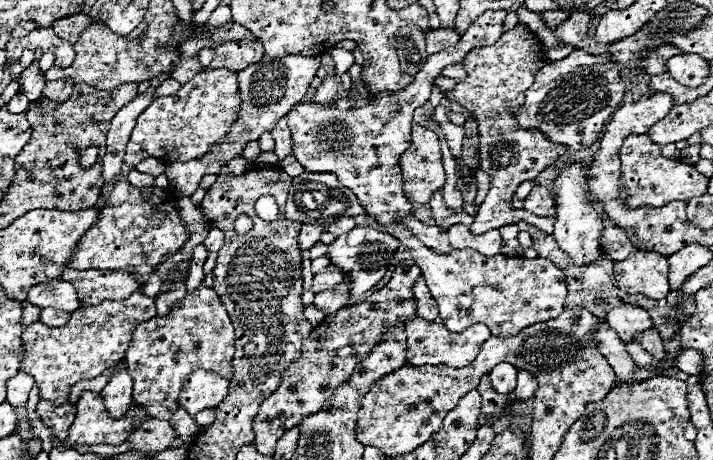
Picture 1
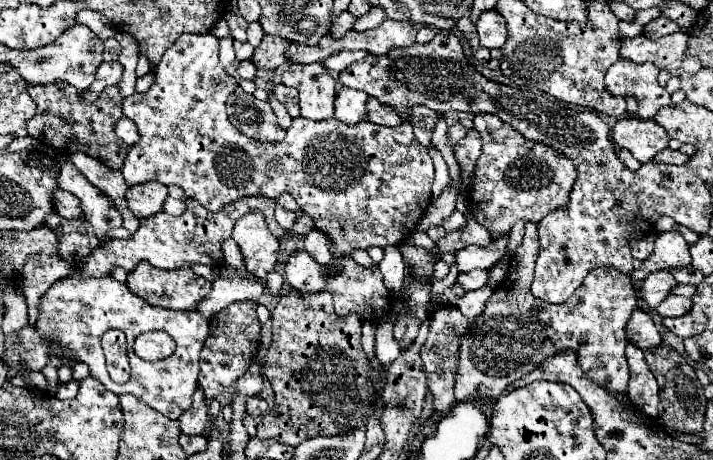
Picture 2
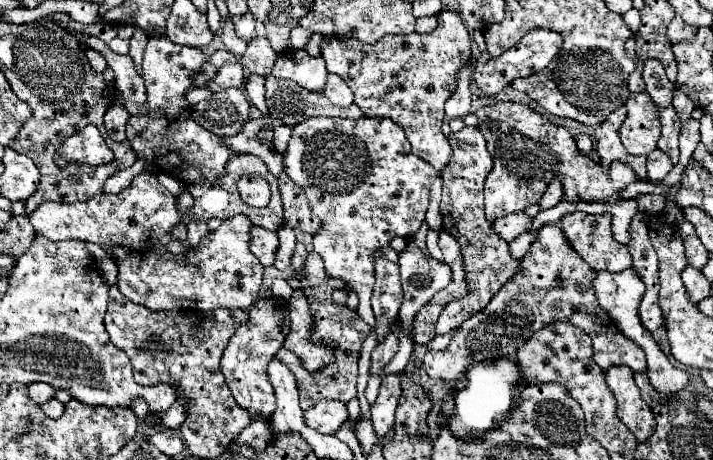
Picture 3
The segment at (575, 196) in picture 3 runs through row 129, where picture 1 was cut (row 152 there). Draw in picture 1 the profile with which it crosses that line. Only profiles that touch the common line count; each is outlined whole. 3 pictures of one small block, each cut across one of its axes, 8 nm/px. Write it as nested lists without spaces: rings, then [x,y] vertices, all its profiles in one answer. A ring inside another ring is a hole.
[[[516,26],[504,32],[494,44],[474,48],[462,60],[462,66],[468,70],[468,78],[460,80],[452,92],[444,92],[450,100],[462,104],[470,110],[478,122],[478,152],[480,152],[480,166],[490,176],[490,190],[474,216],[474,224],[470,232],[480,236],[488,230],[500,228],[502,224],[516,224],[518,220],[526,220],[542,232],[552,234],[556,220],[542,220],[542,216],[528,214],[526,210],[514,210],[512,196],[516,188],[524,180],[536,178],[546,166],[552,166],[558,156],[566,152],[564,144],[554,144],[540,136],[540,132],[530,132],[518,128],[518,122],[510,114],[510,108],[520,108],[524,100],[524,92],[534,82],[534,76],[546,60],[542,60],[542,44],[534,32],[526,26]]]

